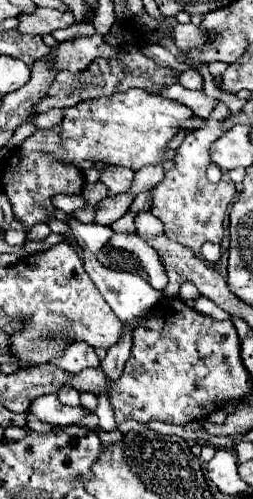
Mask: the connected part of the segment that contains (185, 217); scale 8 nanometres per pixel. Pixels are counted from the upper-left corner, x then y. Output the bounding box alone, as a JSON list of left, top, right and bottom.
[152,101,236,255]

